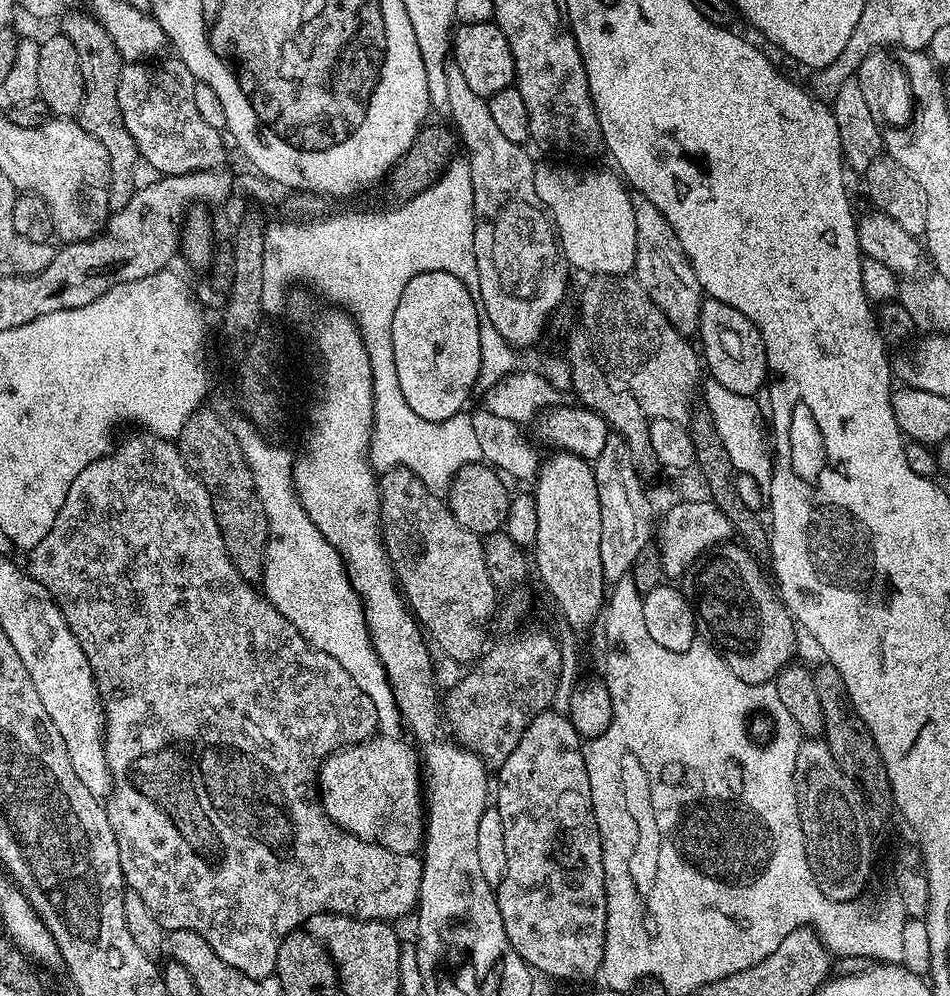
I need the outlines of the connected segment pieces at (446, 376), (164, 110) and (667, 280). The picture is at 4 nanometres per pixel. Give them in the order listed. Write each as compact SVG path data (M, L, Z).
M419 272L406 282L406 290L402 290L392 323L394 367L398 369L398 386L402 386L406 406L410 406L418 418L442 422L452 415L463 413L468 395L473 395L479 370L479 322L474 300L470 298L470 290L466 290L454 274L445 272Z
M179 58L146 63L125 63L120 69L118 104L130 136L134 138L139 157L146 159L161 175L177 176L194 172L219 171L225 164L225 137L221 129L203 121L195 105L194 86L197 81Z
M633 195L634 226L636 227L636 266L634 279L646 290L646 294L662 310L673 328L681 336L688 338L699 329L700 307L704 305L706 293L700 287L698 278L692 269L692 263L686 258L686 250L682 250L682 242L678 242L678 234L674 234L674 226L666 222L662 210L654 206L644 196Z

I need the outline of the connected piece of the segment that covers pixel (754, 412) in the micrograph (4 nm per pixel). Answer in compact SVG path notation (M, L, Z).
M712 377L703 381L702 400L703 396L706 410L711 414L715 429L725 443L726 454L729 455L730 462L734 463L737 473L746 474L759 491L766 492L773 481L775 457L766 418L761 414L755 399L727 390Z

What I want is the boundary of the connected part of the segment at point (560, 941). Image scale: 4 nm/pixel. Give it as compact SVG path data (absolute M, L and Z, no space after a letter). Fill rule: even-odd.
M549 710L538 714L526 726L518 746L510 753L510 758L502 762L494 780L494 807L502 818L502 830L506 837L506 874L502 882L495 885L498 910L502 914L502 926L506 926L506 938L510 938L510 946L518 950L518 954L528 967L544 976L553 976L556 980L588 980L599 973L604 957L604 939L606 938L606 894L604 893L604 863L602 862L602 838L598 830L598 822L594 818L592 799L590 798L590 778L586 774L582 737L576 732L567 715L563 711Z

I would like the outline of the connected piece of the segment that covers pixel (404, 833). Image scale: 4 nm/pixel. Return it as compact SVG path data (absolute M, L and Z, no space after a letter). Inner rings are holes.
M377 734L327 756L318 769L318 795L325 814L342 830L411 856L421 851L424 842L426 800L422 795L422 761L417 749L405 740Z

